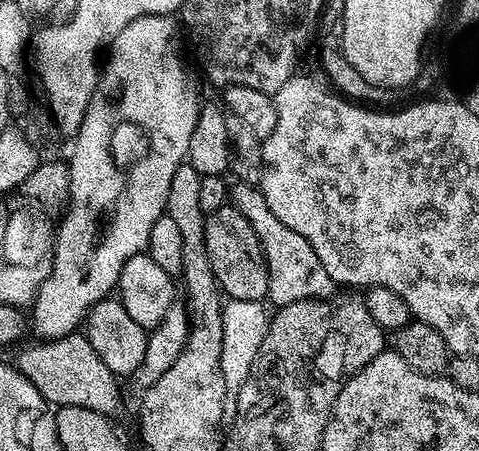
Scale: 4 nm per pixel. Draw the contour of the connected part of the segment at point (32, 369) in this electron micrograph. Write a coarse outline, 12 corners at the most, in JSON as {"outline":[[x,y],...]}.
{"outline":[[85,334],[35,342],[18,372],[55,408],[117,416],[119,376]]}

